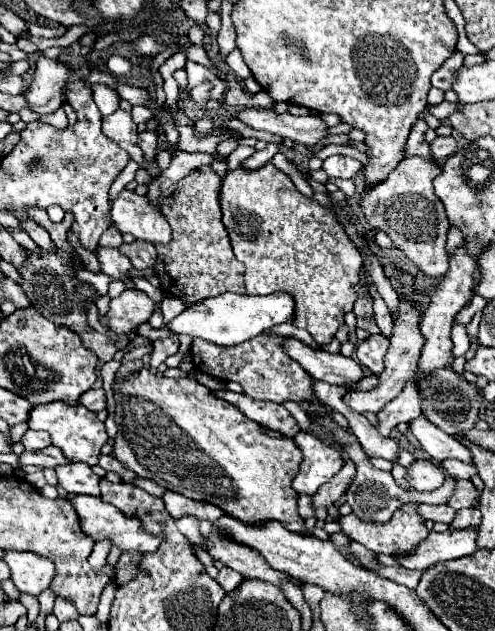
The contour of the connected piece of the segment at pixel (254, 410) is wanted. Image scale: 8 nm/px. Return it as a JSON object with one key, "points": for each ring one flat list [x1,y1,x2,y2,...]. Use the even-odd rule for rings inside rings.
{"points":[[215,391,215,397,221,397,241,409,243,415,247,415,253,421,259,421,263,425,269,425,273,429,279,429,287,437,295,437,299,425,291,417,291,413,279,405,279,403,269,403,269,401,255,401,243,393,233,393,233,391]]}

